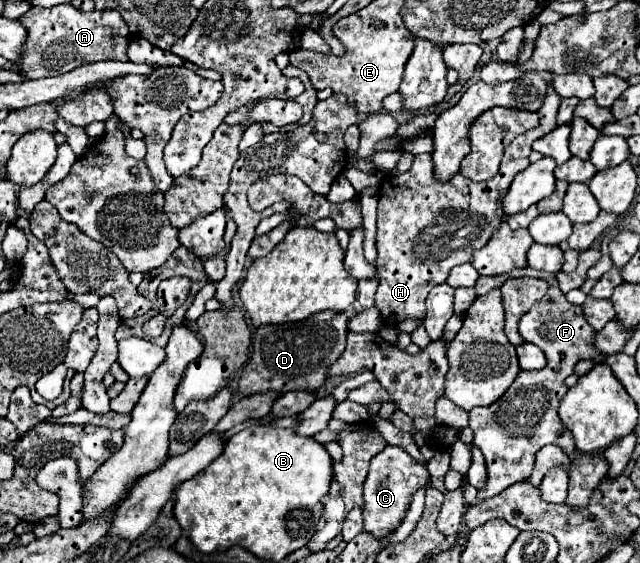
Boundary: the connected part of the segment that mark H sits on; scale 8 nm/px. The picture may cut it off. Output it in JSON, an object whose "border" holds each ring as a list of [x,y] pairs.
{"border":[[[549,86],[549,96],[541,106],[541,124],[521,134],[505,148],[501,168],[493,180],[477,184],[457,172],[449,182],[435,178],[431,154],[417,154],[413,166],[405,174],[389,174],[381,180],[377,210],[377,270],[379,288],[375,306],[385,324],[399,324],[405,318],[425,316],[425,298],[431,288],[443,284],[453,266],[471,260],[473,252],[483,248],[503,222],[501,200],[507,194],[517,172],[529,166],[531,144],[549,134],[557,122],[561,98]]]}

